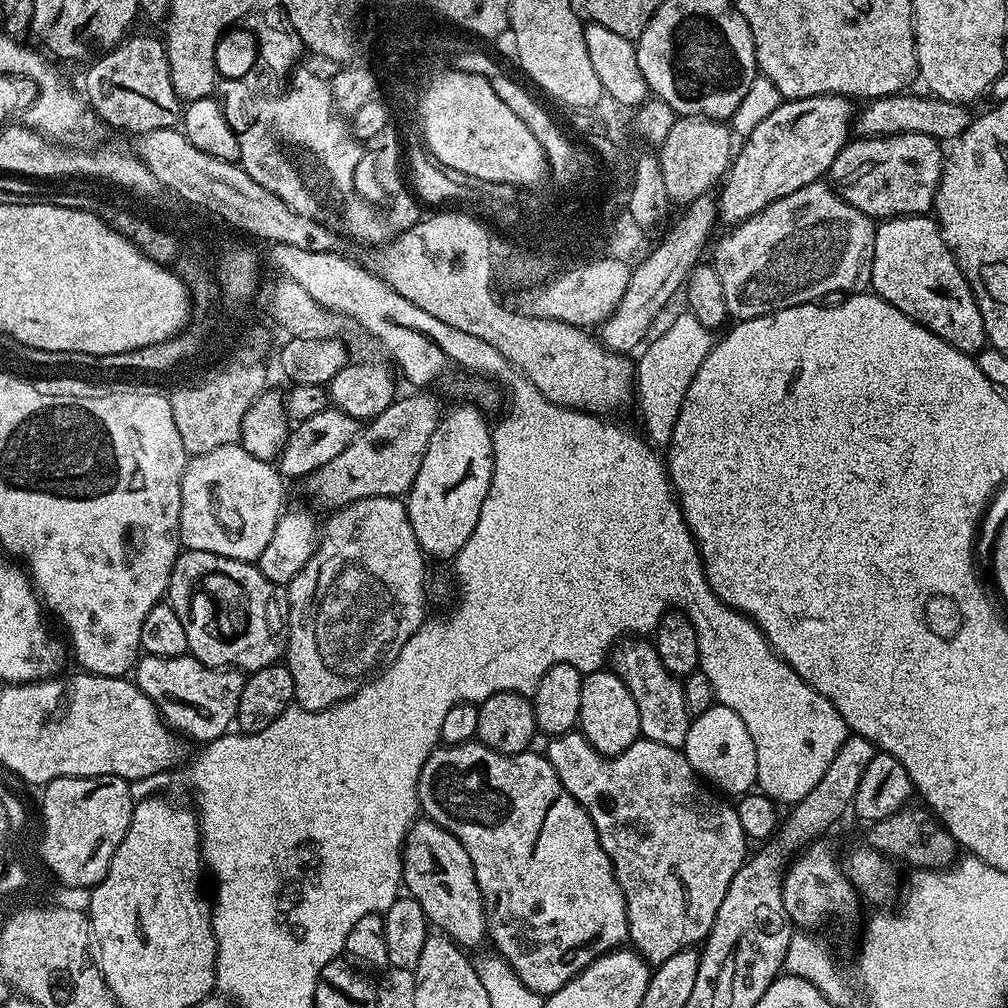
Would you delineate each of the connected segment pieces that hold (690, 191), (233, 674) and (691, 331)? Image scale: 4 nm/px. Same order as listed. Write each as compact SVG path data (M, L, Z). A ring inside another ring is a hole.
M680 116L670 126L670 134L658 146L660 165L662 166L662 182L666 182L666 194L673 205L687 206L700 196L707 195L723 181L734 155L734 133L727 123L718 120L705 120L703 116Z
M190 654L182 656L141 655L136 661L134 682L154 702L173 732L189 741L216 739L216 720L231 721L242 698L245 673L234 668L211 668Z
M688 310L682 312L681 316L673 318L672 325L656 341L653 339L639 353L640 364L638 360L634 368L634 400L637 405L640 403L644 428L650 439L660 439L661 442L672 439L672 431L678 422L686 390L690 382L694 382L698 366L702 366L714 343L713 333L698 322L698 318Z

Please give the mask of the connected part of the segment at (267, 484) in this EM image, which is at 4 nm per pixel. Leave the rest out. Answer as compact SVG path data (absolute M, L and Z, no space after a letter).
M240 442L218 446L218 450L191 457L182 474L181 545L187 550L206 550L235 560L259 561L262 550L266 550L270 538L274 538L276 523L285 507L283 483L279 471L269 461L254 457Z

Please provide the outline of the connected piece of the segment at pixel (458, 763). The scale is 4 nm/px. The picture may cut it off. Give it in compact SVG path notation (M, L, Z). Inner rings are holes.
M479 742L467 744L444 744L438 746L426 758L426 762L420 771L418 786L416 787L418 797L418 808L427 819L433 820L438 827L454 833L458 842L470 854L470 862L474 866L474 878L478 882L478 890L484 899L484 913L488 919L487 939L492 944L503 960L513 968L514 974L521 979L530 990L540 997L547 998L556 992L566 982L570 982L590 962L594 962L600 956L613 951L628 940L628 915L626 914L626 902L622 890L618 886L616 876L612 873L612 863L602 850L598 834L594 830L594 822L586 814L586 810L562 786L554 766L550 766L547 755L536 753L536 750L519 752L511 756L495 752Z

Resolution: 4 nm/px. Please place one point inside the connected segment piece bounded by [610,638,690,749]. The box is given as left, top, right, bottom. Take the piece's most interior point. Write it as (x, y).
(659, 696)

